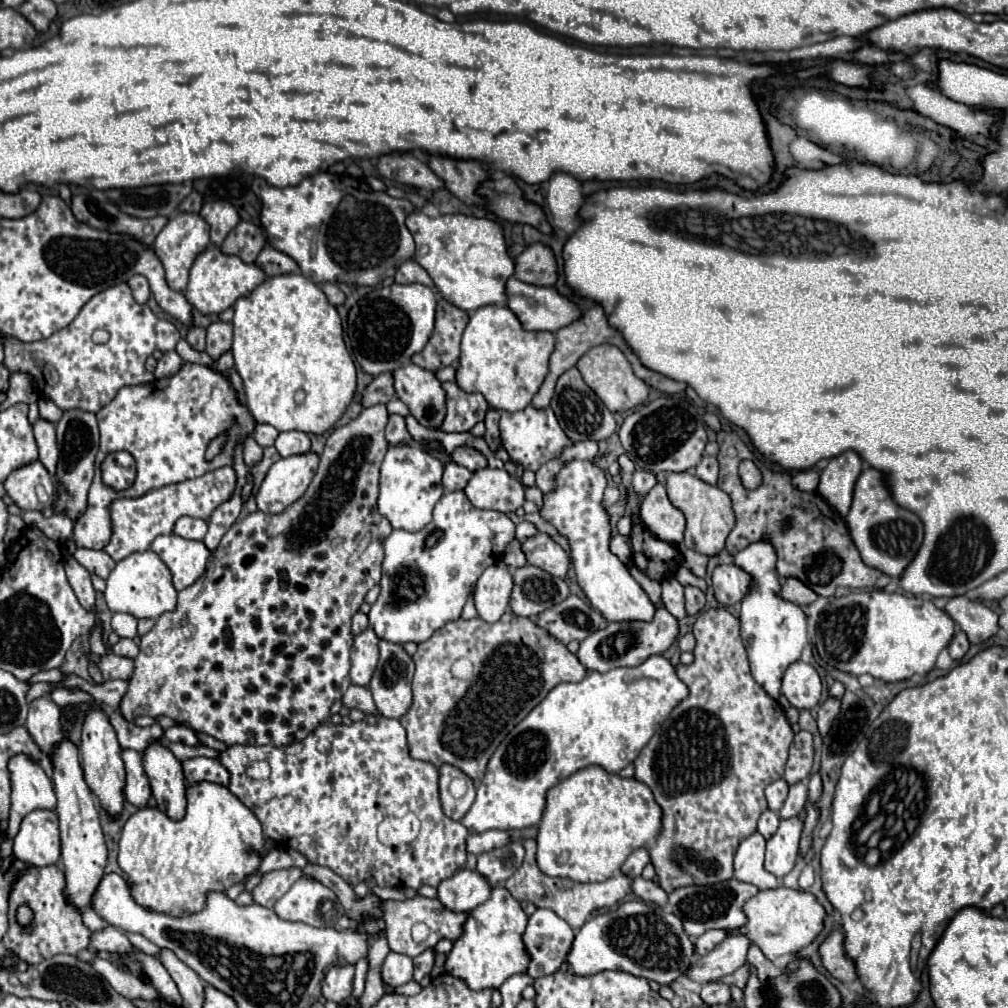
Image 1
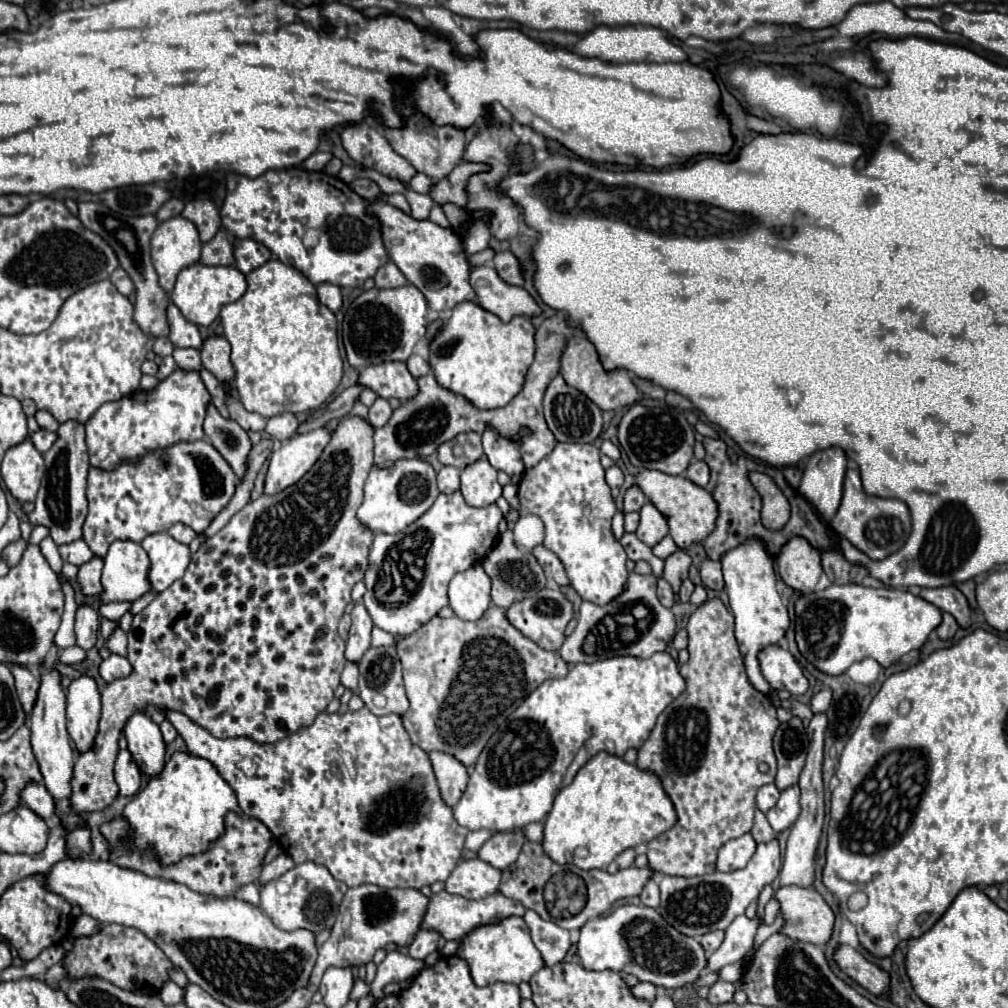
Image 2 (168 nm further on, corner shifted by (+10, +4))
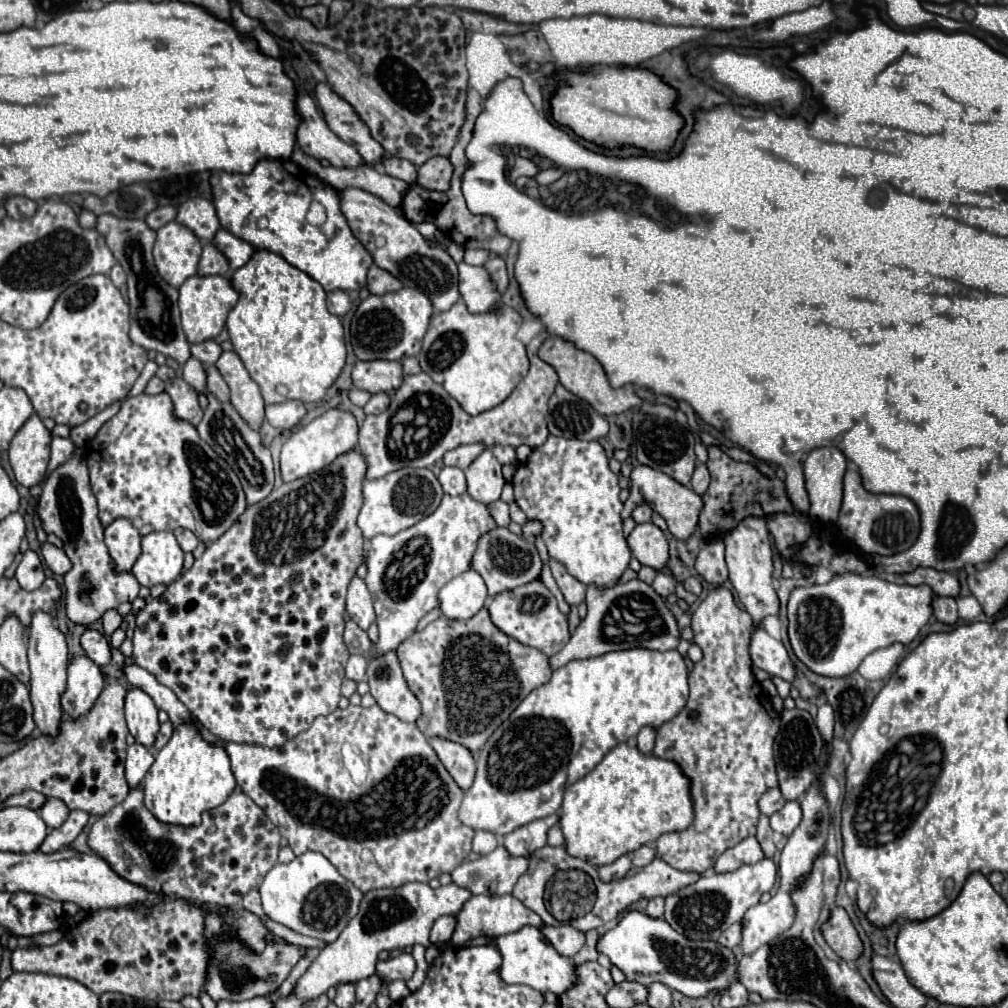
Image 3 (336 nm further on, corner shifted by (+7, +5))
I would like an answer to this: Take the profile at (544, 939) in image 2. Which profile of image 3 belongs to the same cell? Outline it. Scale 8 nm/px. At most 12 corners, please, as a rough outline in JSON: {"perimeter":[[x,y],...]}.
{"perimeter":[[542,925],[540,933],[562,957],[574,957],[584,933],[570,925]]}

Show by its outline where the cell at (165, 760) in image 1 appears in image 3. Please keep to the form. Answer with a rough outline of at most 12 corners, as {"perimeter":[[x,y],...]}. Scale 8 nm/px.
{"perimeter":[[140,689],[126,695],[126,721],[136,743],[152,749],[158,709]]}

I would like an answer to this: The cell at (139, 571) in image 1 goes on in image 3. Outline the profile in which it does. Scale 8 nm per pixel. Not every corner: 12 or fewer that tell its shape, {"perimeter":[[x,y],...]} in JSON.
{"perimeter":[[126,519],[104,529],[116,573],[130,573],[142,553],[140,533]]}

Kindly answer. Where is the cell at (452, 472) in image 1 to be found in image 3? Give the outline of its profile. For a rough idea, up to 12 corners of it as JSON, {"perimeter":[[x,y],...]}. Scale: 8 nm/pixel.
{"perimeter":[[444,467],[438,475],[444,493],[466,491],[464,471]]}

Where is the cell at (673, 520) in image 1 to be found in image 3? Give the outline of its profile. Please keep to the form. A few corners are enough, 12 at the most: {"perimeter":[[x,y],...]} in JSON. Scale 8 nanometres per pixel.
{"perimeter":[[654,523],[628,537],[634,557],[652,569],[668,563],[668,541]]}

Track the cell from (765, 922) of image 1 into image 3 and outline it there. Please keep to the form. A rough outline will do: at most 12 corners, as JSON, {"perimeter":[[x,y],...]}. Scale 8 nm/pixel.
{"perimeter":[[842,907],[820,927],[836,955],[852,963],[862,941]]}

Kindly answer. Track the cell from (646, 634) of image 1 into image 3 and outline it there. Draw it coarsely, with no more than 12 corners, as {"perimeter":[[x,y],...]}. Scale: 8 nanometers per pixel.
{"perimeter":[[640,579],[586,591],[588,613],[552,669],[680,641],[666,601]]}

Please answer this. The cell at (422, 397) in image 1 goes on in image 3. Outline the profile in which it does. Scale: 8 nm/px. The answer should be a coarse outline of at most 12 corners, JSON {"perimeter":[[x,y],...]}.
{"perimeter":[[356,361],[352,381],[368,393],[402,385],[398,361]]}

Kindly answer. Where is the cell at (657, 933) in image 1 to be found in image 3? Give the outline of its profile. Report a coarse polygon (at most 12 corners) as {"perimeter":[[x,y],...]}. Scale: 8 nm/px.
{"perimeter":[[628,911],[596,951],[628,981],[726,989],[736,957]]}

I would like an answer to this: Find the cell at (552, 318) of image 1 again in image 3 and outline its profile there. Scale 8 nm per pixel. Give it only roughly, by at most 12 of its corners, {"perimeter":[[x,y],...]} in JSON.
{"perimeter":[[458,265],[470,313],[498,309],[500,291],[484,267]]}

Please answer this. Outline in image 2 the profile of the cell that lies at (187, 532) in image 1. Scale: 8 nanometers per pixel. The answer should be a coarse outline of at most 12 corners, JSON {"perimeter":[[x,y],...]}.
{"perimeter":[[173,524],[169,534],[181,542],[191,544],[197,536],[185,524]]}

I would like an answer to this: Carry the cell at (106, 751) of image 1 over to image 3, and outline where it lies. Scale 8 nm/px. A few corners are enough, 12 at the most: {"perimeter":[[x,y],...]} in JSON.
{"perimeter":[[88,657],[68,665],[64,715],[90,713],[104,689],[100,667]]}

